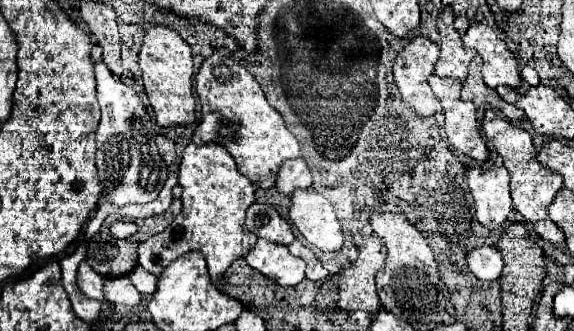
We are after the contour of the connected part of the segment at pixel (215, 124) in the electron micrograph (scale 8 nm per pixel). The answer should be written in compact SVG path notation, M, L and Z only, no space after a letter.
M214 52L202 62L200 72L196 74L196 92L202 102L202 122L194 130L194 144L222 144L234 156L242 176L258 188L272 188L280 164L300 156L300 144L286 128L282 116L266 102L254 76L232 58Z

